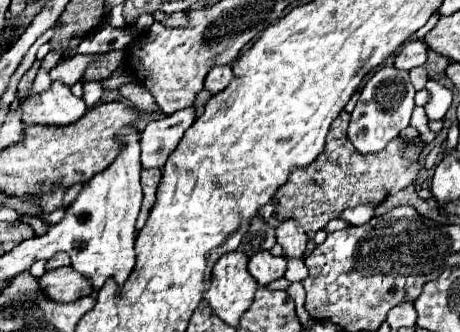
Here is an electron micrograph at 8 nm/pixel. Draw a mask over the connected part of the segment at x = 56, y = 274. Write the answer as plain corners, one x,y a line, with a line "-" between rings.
71,267
45,271
39,277
39,287
47,299
57,303
73,303
91,295
91,285
87,285
87,281
83,281
83,277
79,277

